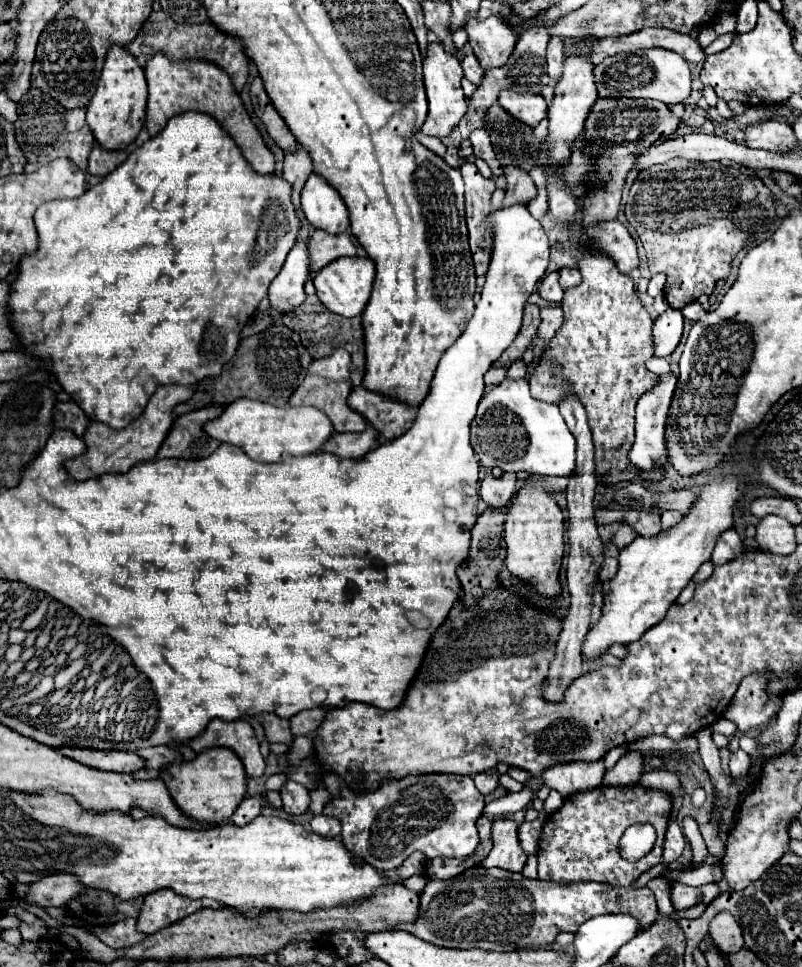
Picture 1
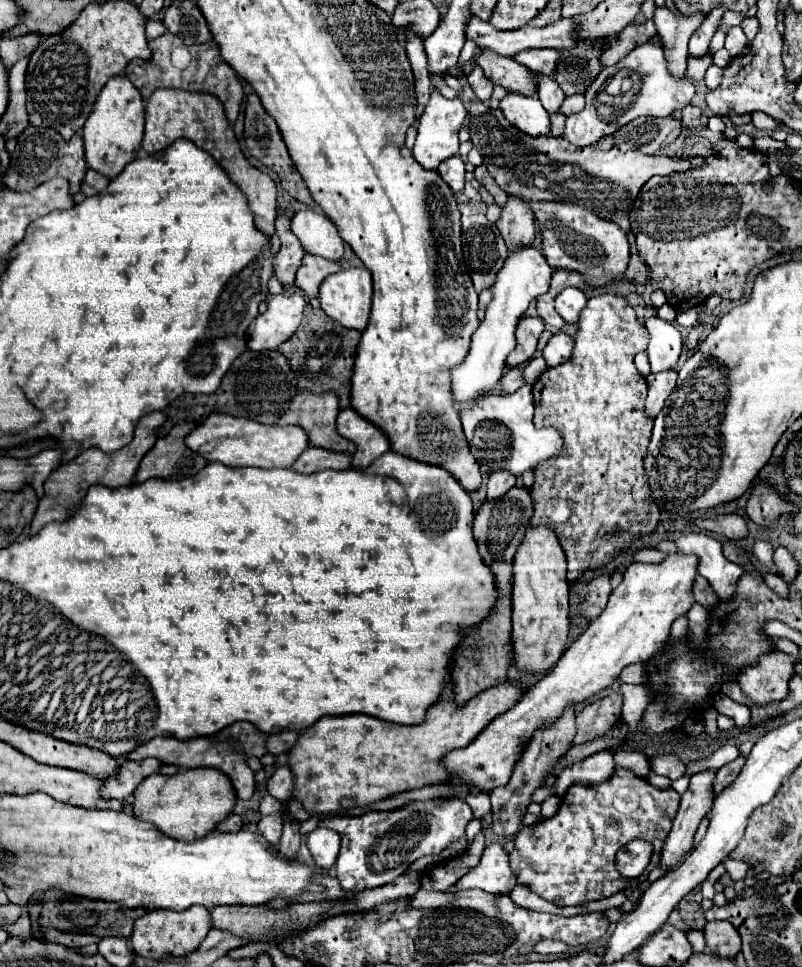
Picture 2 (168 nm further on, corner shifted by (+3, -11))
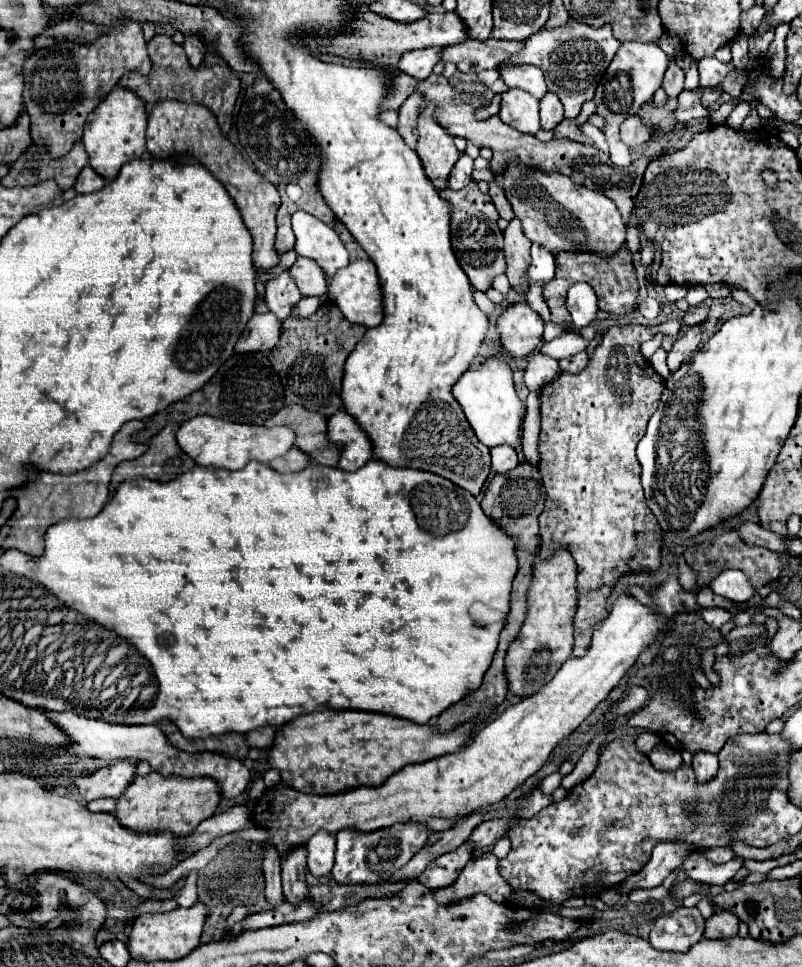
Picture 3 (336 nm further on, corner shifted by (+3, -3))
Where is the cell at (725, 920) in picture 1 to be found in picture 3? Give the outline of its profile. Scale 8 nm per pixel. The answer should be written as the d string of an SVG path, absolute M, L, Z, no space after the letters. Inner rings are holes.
M721 911L721 913L713 913L707 919L705 937L707 939L727 939L727 937L735 937L737 929L739 929L737 915L729 911Z

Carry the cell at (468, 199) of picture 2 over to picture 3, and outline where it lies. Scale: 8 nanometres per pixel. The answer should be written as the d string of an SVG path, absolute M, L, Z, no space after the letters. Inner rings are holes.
M471 181L459 191L443 189L439 195L453 205L453 217L451 217L451 243L453 251L457 255L459 265L467 273L471 285L475 291L487 291L491 289L491 283L497 275L505 273L505 257L503 257L503 233L497 227L499 213L487 193L481 193L477 187L477 181Z

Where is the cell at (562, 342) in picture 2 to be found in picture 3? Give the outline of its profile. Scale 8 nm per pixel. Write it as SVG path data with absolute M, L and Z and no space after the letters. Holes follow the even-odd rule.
M581 351L581 353L571 355L571 357L567 357L567 359L559 359L559 367L561 367L563 371L577 373L577 371L581 371L581 369L587 365L587 361L589 361L589 355L587 355L585 351Z

